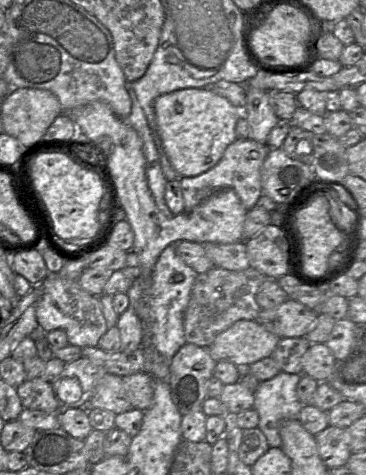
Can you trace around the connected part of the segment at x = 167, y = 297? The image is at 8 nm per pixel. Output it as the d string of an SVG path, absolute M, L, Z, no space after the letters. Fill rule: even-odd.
M175 244L168 245L160 254L151 271L151 286L148 288L149 306L153 312L152 347L164 358L171 360L187 343L184 337L184 312L191 298L191 291L198 273L188 266L176 253ZM182 274L183 280L175 282L173 276Z

